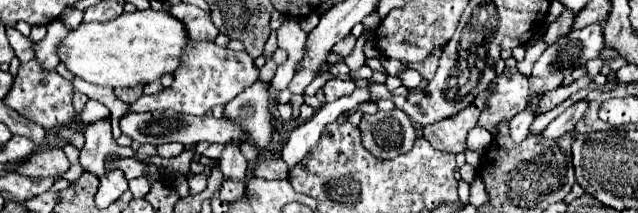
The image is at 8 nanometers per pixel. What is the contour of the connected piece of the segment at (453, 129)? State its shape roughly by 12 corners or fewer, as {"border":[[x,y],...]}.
{"border":[[489,90],[460,114],[426,126],[422,134],[440,152],[464,152]]}

